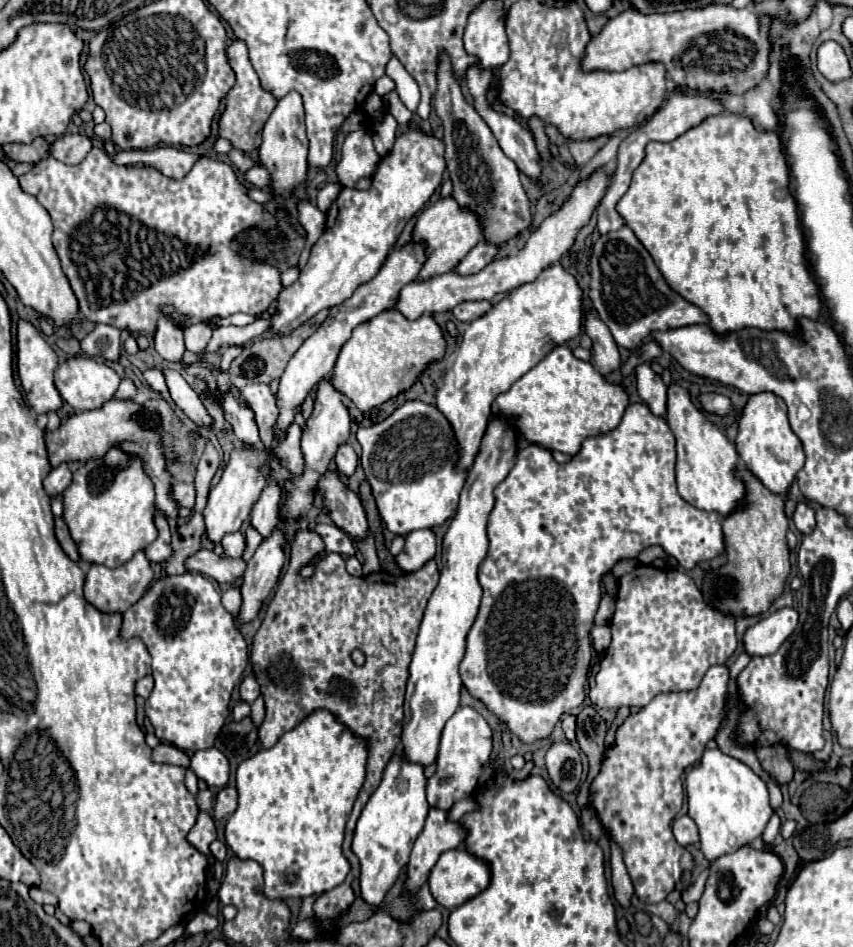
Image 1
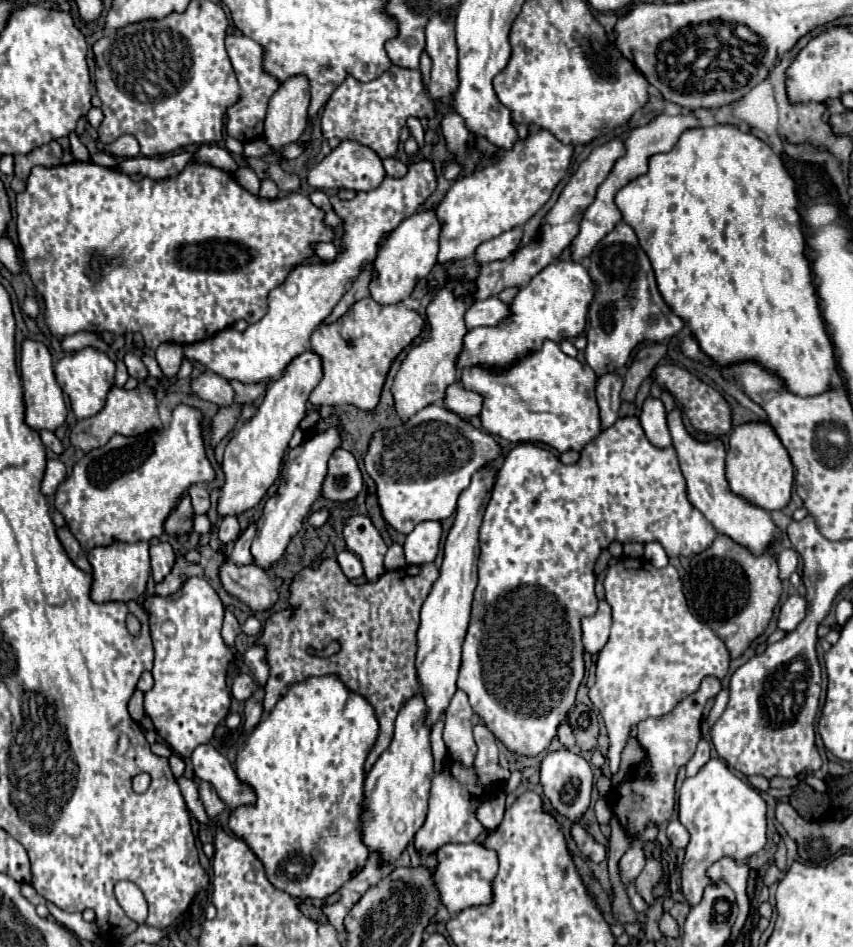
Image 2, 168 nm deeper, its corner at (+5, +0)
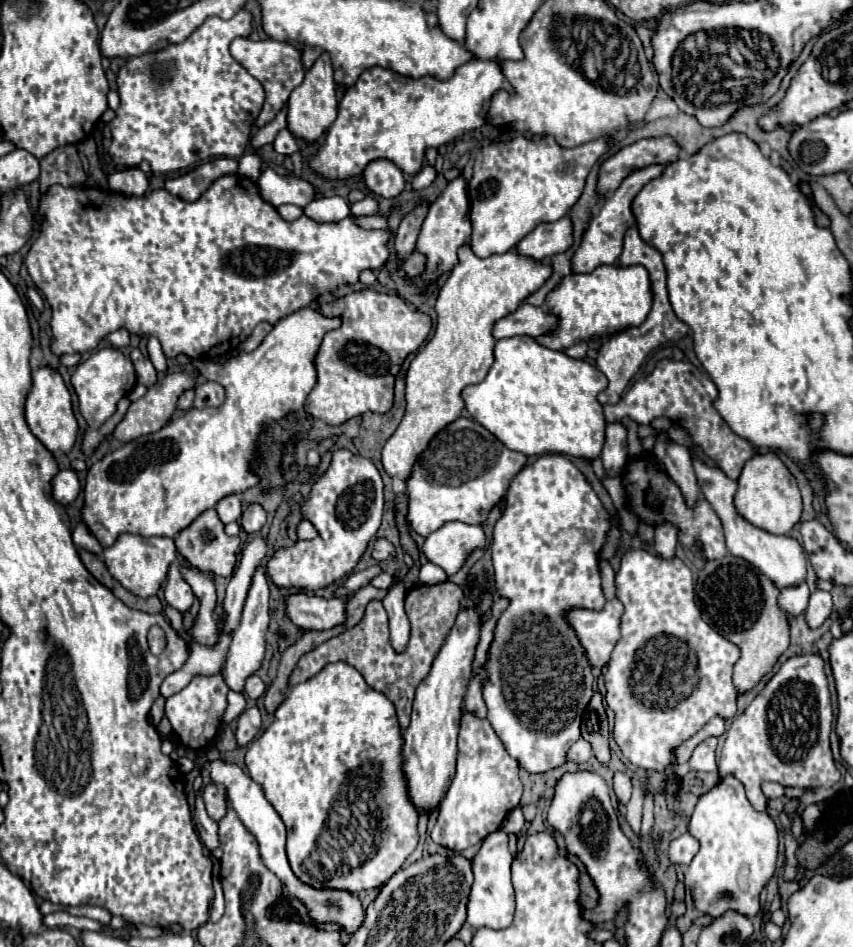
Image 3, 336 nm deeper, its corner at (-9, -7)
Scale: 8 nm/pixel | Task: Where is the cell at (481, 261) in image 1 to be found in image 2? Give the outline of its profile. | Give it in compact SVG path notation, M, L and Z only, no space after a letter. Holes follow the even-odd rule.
M510 229L486 243L482 243L476 253L474 253L474 261L484 265L484 263L490 263L490 261L498 261L498 259L506 259L508 255L512 255L520 243L520 237L522 237L522 231L518 229Z

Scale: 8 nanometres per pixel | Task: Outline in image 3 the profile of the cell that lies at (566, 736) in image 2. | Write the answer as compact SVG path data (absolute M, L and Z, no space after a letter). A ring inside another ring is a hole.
M578 740L570 746L570 752L568 752L568 758L574 762L574 764L580 764L580 762L586 762L588 758L592 756L592 746L586 742L586 740Z

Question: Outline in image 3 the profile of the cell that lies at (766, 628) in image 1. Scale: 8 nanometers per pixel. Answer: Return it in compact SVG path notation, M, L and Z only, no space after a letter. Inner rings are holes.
M816 590L810 594L810 604L806 610L806 622L810 628L818 628L832 614L832 596L826 590Z

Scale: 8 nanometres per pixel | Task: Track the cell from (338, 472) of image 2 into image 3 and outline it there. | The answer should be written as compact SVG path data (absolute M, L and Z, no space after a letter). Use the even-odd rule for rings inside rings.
M334 450L328 470L314 480L308 498L300 504L302 516L314 524L318 536L312 540L296 540L294 546L276 550L266 564L266 574L276 588L296 588L298 592L316 592L332 582L344 580L376 536L382 508L382 476L376 466L350 450Z

